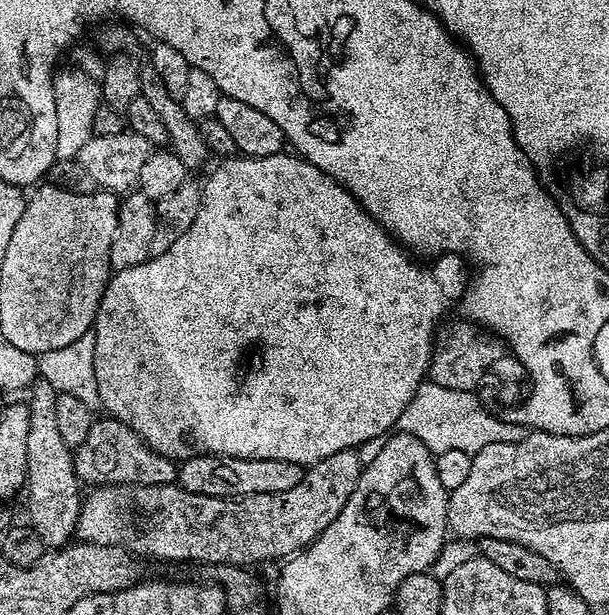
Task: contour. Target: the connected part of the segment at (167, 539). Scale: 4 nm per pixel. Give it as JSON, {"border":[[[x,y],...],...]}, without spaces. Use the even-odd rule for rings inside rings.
{"border":[[[346,449],[337,451],[337,455],[329,455],[329,459],[321,459],[316,465],[310,466],[304,472],[301,483],[296,483],[289,491],[273,491],[273,495],[245,495],[244,497],[214,497],[213,495],[197,495],[193,491],[185,491],[178,483],[173,485],[141,485],[134,490],[131,501],[135,504],[136,515],[127,502],[128,490],[123,487],[95,487],[90,490],[91,494],[83,497],[83,506],[79,512],[79,528],[77,537],[80,542],[92,545],[122,545],[124,549],[130,549],[132,553],[140,558],[156,557],[159,561],[200,561],[204,567],[213,565],[242,565],[244,567],[255,567],[258,561],[275,561],[286,559],[307,548],[315,541],[337,515],[341,515],[341,507],[349,503],[349,495],[353,495],[353,487],[357,487],[357,479],[363,474],[364,465],[359,461],[359,454],[356,450]]]}

